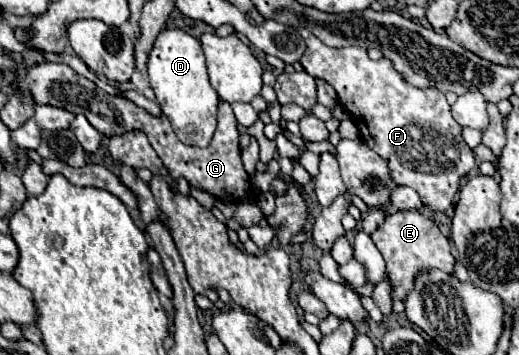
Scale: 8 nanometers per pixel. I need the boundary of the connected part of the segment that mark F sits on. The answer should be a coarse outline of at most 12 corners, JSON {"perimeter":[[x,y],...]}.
{"perimeter":[[325,46],[299,62],[433,212],[475,168],[451,106],[387,58]]}

